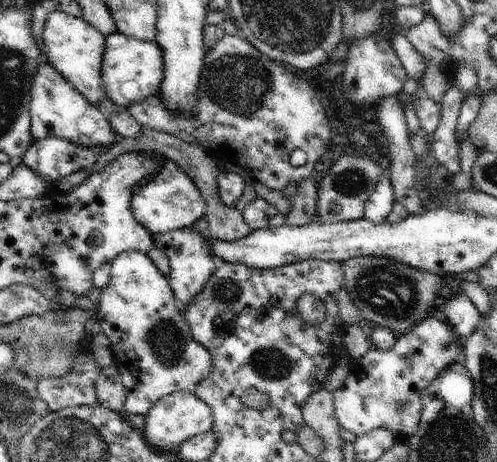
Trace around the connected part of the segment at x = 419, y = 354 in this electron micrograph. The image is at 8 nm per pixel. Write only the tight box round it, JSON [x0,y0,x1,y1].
[332,313,466,440]

